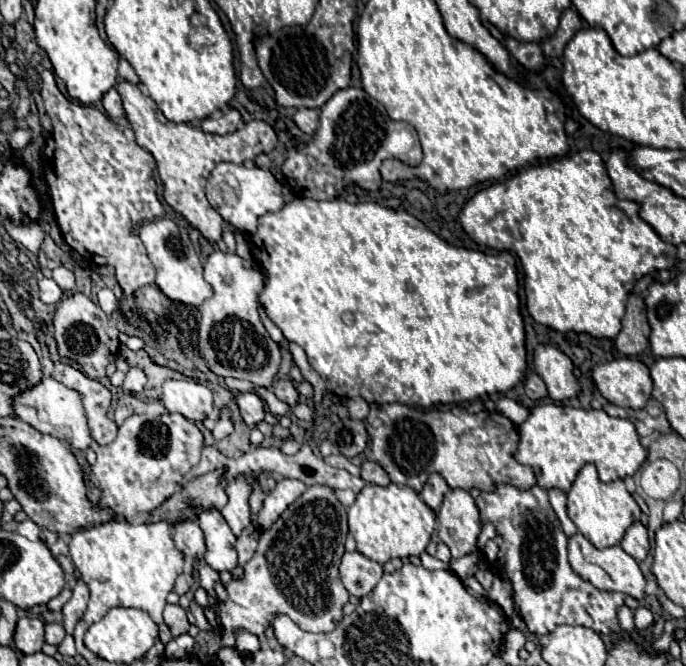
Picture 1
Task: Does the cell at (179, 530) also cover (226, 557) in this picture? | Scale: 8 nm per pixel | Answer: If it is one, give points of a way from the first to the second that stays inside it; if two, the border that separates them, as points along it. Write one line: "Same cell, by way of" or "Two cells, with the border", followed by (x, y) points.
Two cells, with the border (196, 521), (199, 522), (200, 529), (202, 529), (203, 531), (205, 537), (205, 544), (207, 547), (203, 563)

